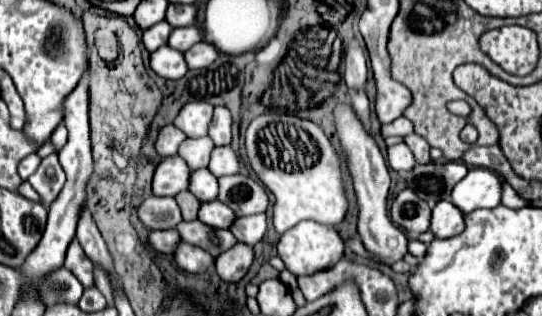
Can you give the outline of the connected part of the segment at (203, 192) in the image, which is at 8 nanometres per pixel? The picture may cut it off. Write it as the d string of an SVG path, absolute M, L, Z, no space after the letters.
M201 168L191 174L189 192L193 192L201 202L211 202L211 200L217 200L219 196L219 182L209 168Z

